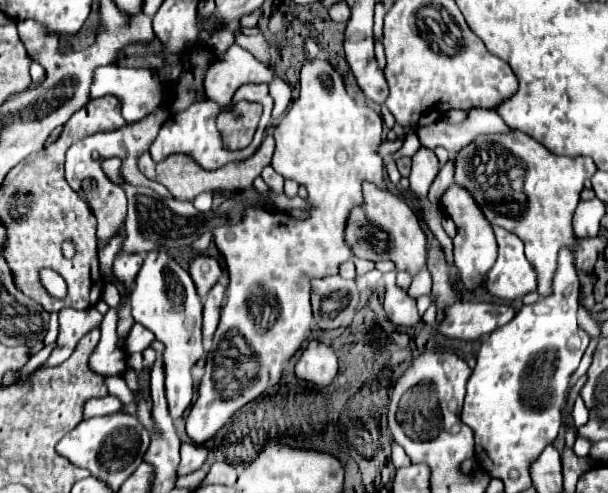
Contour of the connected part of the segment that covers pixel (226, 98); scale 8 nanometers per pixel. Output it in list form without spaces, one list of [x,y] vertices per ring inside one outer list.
[[[232,44],[226,50],[226,56],[222,54],[206,72],[206,94],[210,100],[224,106],[228,112],[232,108],[228,102],[232,100],[232,94],[236,88],[244,82],[267,83],[271,81],[272,70],[264,62],[258,62],[256,56],[242,50],[240,46]]]

